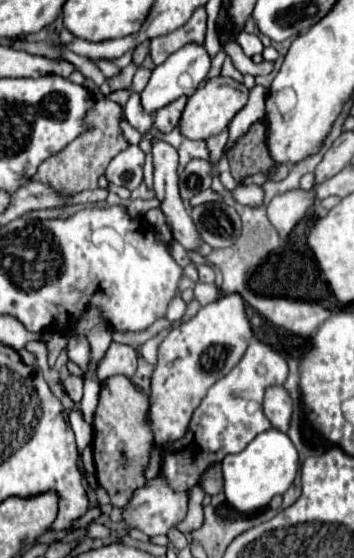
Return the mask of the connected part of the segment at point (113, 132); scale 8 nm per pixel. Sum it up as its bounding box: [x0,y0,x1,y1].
[35,98,129,192]

